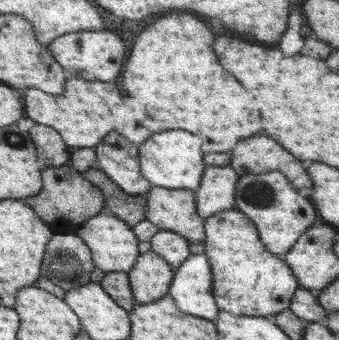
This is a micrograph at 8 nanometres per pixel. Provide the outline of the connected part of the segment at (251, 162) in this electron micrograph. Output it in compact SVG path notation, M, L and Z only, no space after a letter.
M265 135L251 137L239 143L239 147L231 151L230 166L240 176L280 171L291 181L295 190L303 190L304 194L310 195L309 189L313 189L314 181L307 175L306 167L301 165L301 161L297 161L291 153L283 151L283 147L279 147L273 139Z

